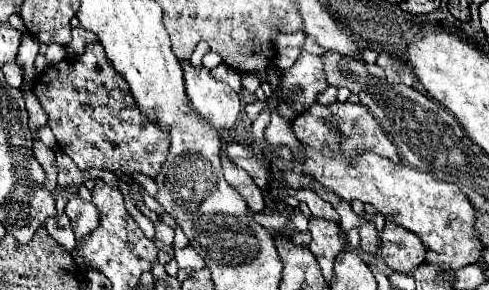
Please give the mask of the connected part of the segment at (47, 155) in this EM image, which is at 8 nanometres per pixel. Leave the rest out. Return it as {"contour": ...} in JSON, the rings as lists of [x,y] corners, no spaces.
{"contour":[[[34,141],[34,155],[38,159],[38,163],[44,167],[46,175],[48,175],[48,181],[46,181],[46,189],[48,191],[54,191],[56,189],[56,159],[54,159],[54,151],[48,149],[44,143],[40,141]]]}

